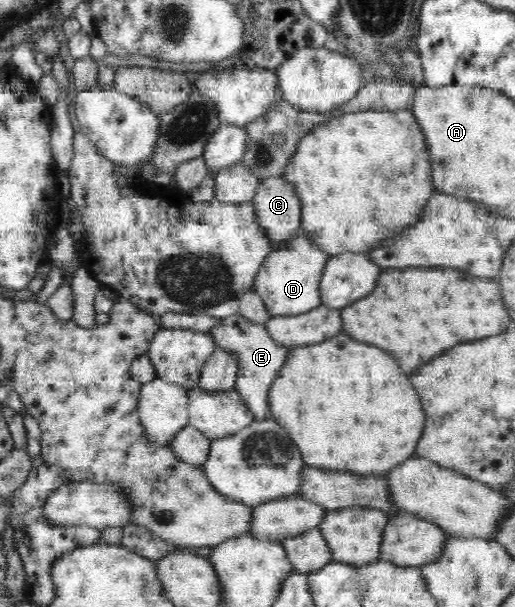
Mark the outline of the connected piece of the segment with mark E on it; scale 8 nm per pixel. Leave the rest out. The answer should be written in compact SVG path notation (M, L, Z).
M240 314L224 318L224 323L212 330L216 344L227 350L234 350L239 355L240 364L236 390L240 392L245 406L254 418L263 420L272 416L269 390L273 381L279 376L287 357L292 353L289 346L279 344L263 325L256 325Z

